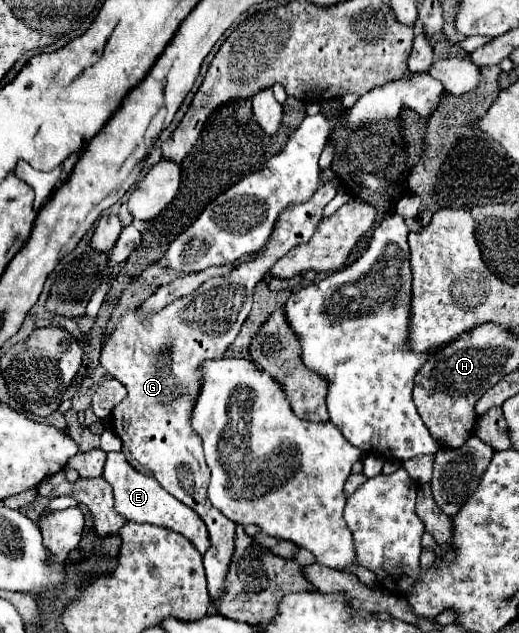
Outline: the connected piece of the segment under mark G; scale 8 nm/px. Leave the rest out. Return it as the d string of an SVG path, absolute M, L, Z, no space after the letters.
M326 183L314 193L310 203L286 211L286 215L278 219L270 243L262 249L266 251L262 259L238 267L230 277L206 281L194 295L180 297L156 313L142 315L140 307L128 309L102 345L102 369L128 389L128 395L112 411L112 431L122 439L124 449L128 449L140 465L148 467L168 493L192 507L208 527L212 545L204 555L204 569L214 609L226 593L224 583L234 553L236 523L212 507L206 495L210 469L204 461L202 439L192 429L192 411L202 389L202 365L210 359L220 359L232 345L250 313L254 285L264 279L276 259L312 239L322 221L322 209L332 201L336 191L338 185Z

